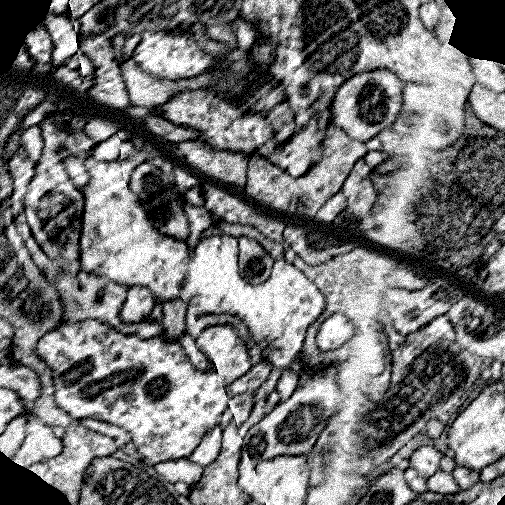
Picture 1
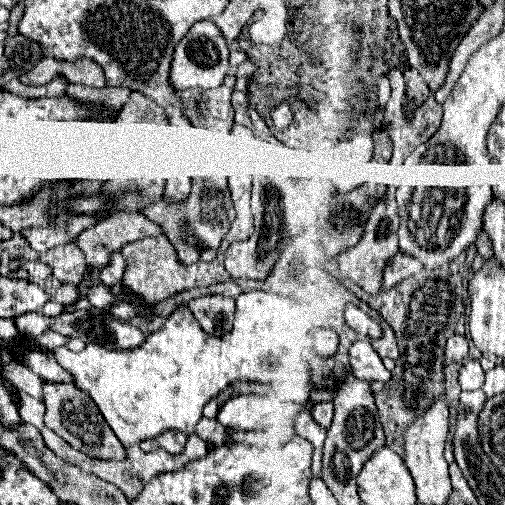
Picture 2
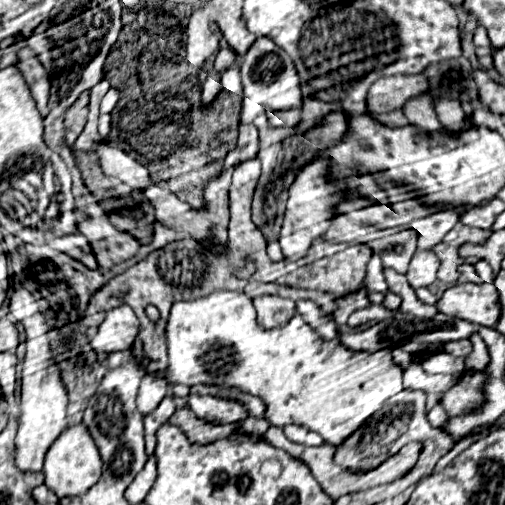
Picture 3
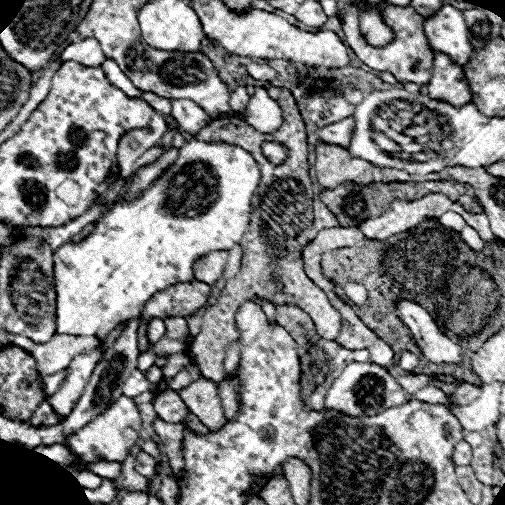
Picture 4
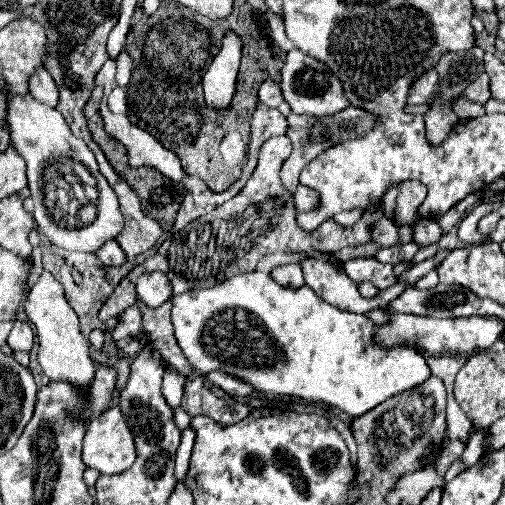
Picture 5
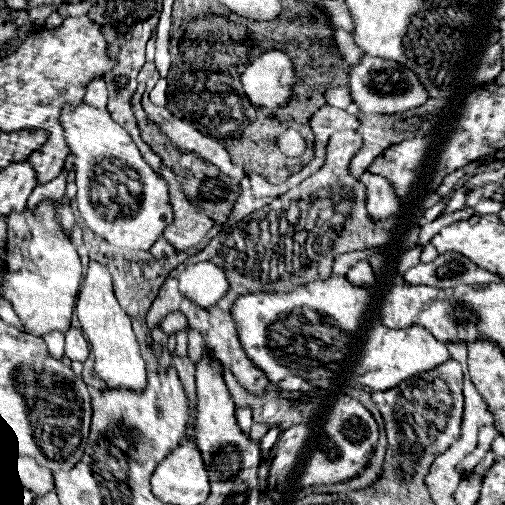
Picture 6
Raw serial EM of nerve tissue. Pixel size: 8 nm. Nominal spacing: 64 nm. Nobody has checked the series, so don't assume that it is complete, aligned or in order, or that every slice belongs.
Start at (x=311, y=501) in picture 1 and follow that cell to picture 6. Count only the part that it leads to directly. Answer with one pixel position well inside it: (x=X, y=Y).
(x=117, y=355)

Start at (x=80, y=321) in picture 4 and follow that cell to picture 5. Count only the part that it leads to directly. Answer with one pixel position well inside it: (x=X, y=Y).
(x=282, y=341)

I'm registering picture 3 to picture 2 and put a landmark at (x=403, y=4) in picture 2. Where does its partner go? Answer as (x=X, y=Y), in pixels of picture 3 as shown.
(x=102, y=26)

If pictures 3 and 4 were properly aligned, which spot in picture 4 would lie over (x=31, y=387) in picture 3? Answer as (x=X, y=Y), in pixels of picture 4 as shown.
(x=254, y=18)

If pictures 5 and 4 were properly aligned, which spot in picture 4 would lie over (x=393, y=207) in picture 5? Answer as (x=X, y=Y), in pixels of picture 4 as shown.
(x=213, y=395)

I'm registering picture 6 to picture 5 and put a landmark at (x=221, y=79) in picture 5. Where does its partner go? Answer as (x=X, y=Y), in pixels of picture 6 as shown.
(x=267, y=77)

